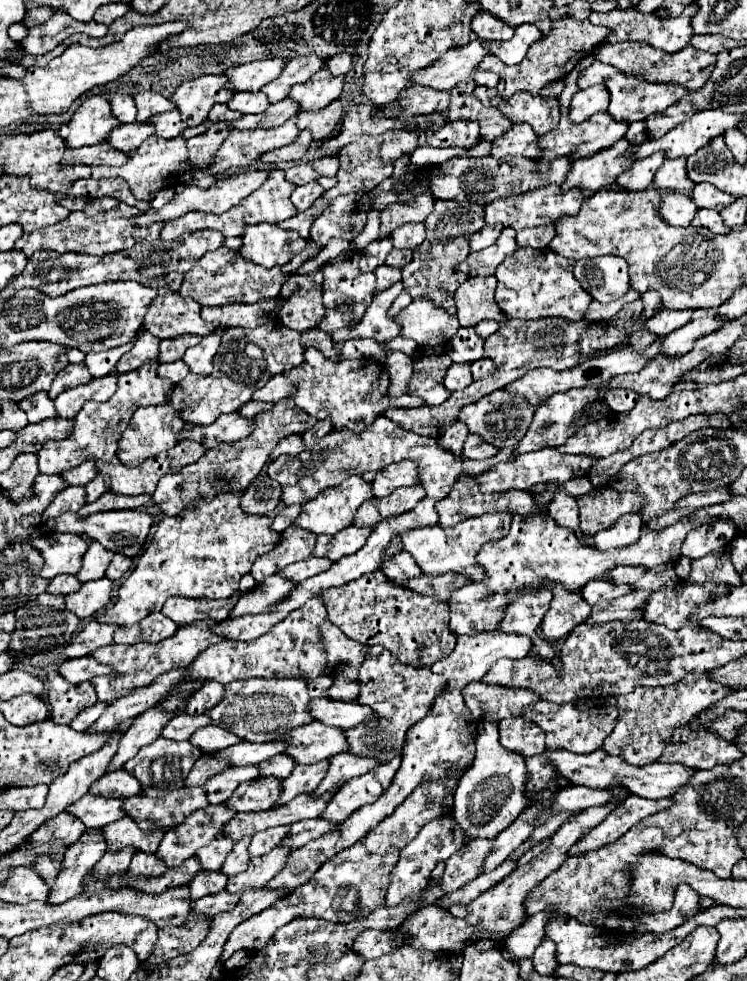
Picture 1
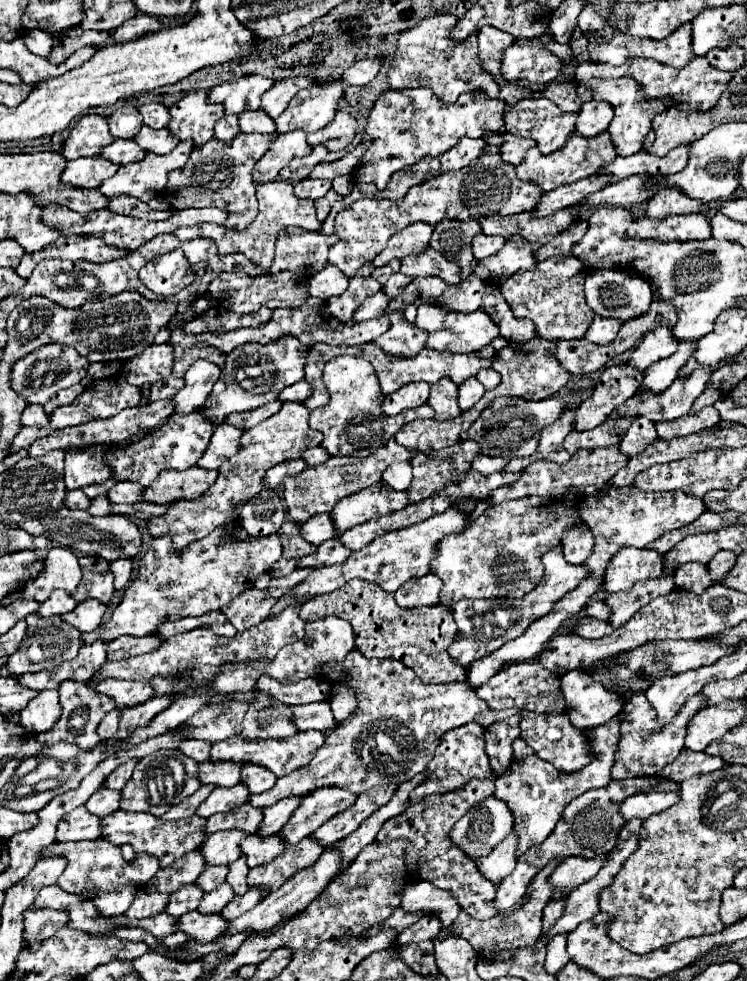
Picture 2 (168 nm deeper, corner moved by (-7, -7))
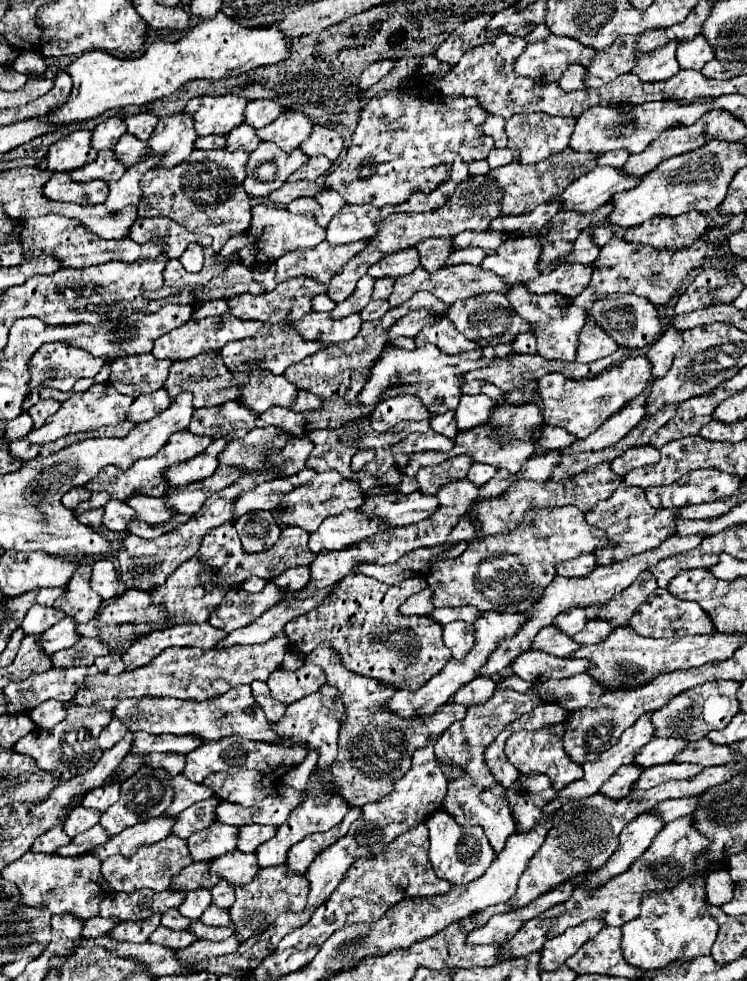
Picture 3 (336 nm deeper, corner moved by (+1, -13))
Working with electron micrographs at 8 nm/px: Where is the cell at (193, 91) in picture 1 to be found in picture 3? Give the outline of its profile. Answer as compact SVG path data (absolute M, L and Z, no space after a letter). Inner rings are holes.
M171 114L159 118L153 136L147 140L149 152L145 158L159 156L157 168L173 168L189 158L193 152L193 142L197 132L193 130L193 120L189 114Z

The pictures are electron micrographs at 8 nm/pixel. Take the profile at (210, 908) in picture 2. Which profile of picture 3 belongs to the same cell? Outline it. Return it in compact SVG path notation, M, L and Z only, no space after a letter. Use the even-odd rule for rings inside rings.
M211 904L205 910L205 914L201 916L201 922L207 924L207 926L229 926L231 918L229 918L229 912L227 910L221 910L221 908L217 908L217 906Z

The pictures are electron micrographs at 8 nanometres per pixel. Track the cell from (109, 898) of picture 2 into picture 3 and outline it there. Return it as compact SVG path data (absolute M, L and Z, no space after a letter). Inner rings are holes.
M89 918L89 922L85 922L85 928L81 930L81 938L97 938L109 934L115 926L117 922L113 922L113 918Z

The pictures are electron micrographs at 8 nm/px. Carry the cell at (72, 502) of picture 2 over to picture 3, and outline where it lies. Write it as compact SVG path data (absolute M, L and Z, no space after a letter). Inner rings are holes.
M101 508L99 510L89 510L89 512L81 514L79 522L85 524L85 526L91 526L91 528L105 528L103 526L103 510Z

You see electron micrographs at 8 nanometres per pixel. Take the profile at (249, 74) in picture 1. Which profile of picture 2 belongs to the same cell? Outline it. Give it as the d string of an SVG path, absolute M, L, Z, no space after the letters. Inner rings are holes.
M243 76L239 80L223 82L209 92L209 102L221 102L225 114L239 114L243 110L259 110L261 96L275 80L263 76Z

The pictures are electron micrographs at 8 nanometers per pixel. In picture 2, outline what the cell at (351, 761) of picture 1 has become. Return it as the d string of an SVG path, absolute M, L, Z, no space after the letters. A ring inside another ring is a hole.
M317 788L305 796L301 808L297 808L297 812L289 818L287 828L281 830L279 836L285 838L285 842L299 842L311 836L323 822L333 818L337 812L347 810L351 804L355 804L355 794L347 788Z

